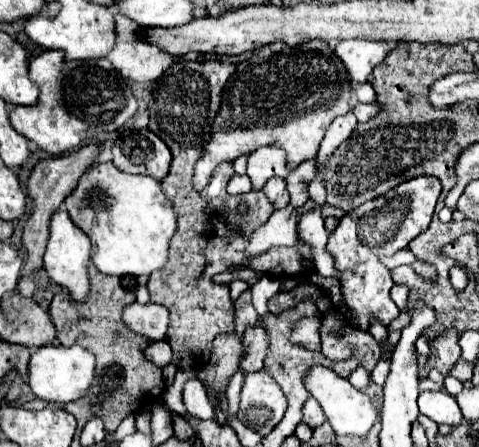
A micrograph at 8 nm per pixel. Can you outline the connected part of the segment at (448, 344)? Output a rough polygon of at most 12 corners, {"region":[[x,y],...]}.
{"region":[[456,330],[432,342],[428,366],[448,376],[460,358]]}

